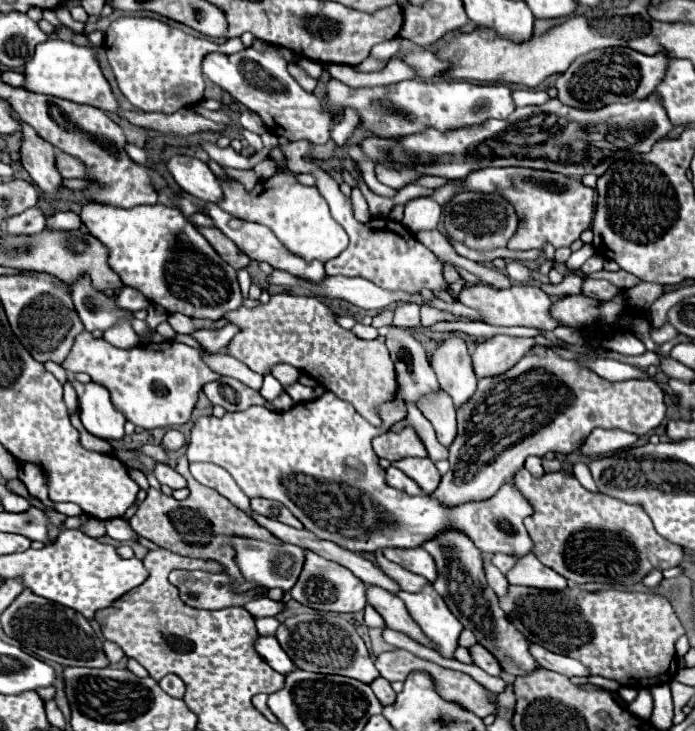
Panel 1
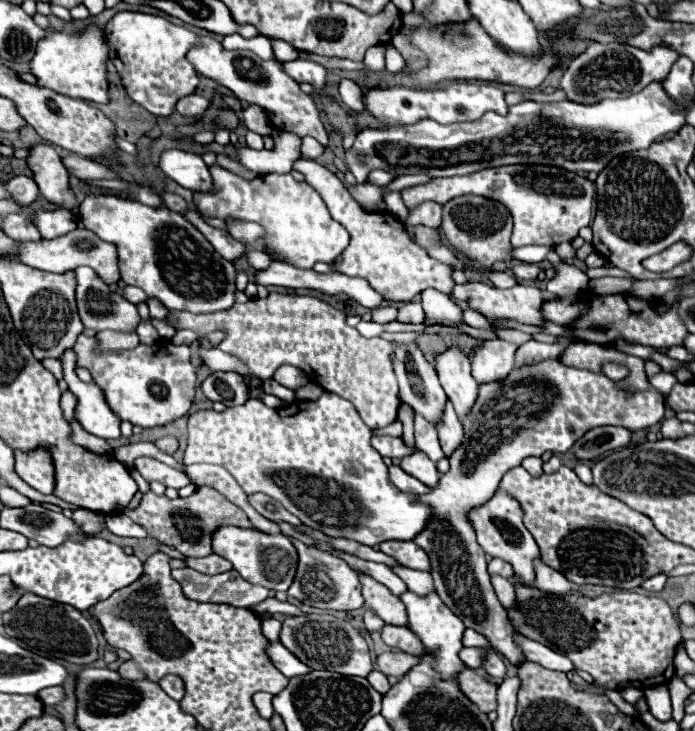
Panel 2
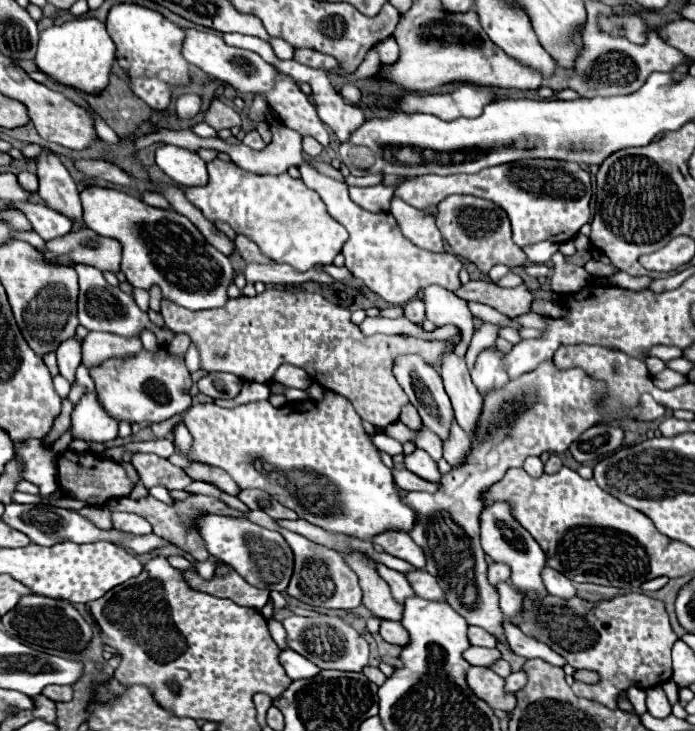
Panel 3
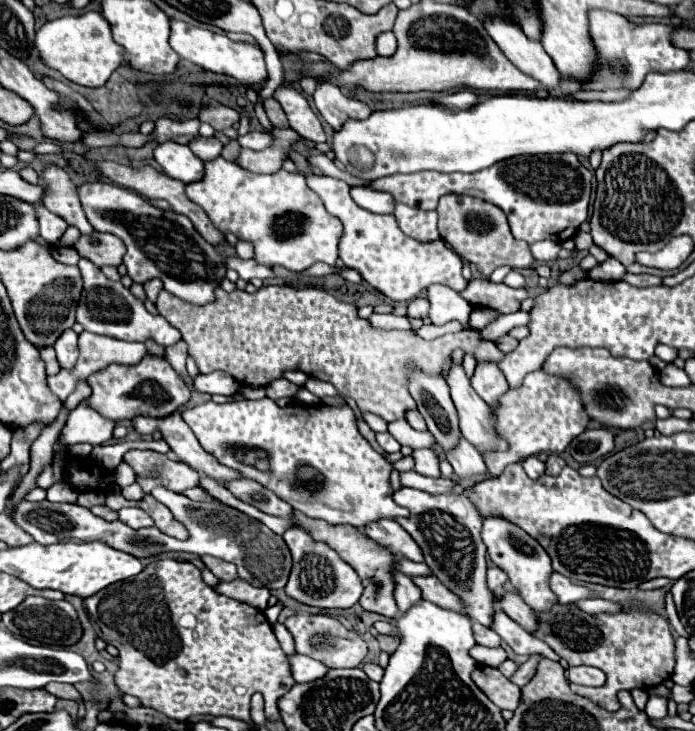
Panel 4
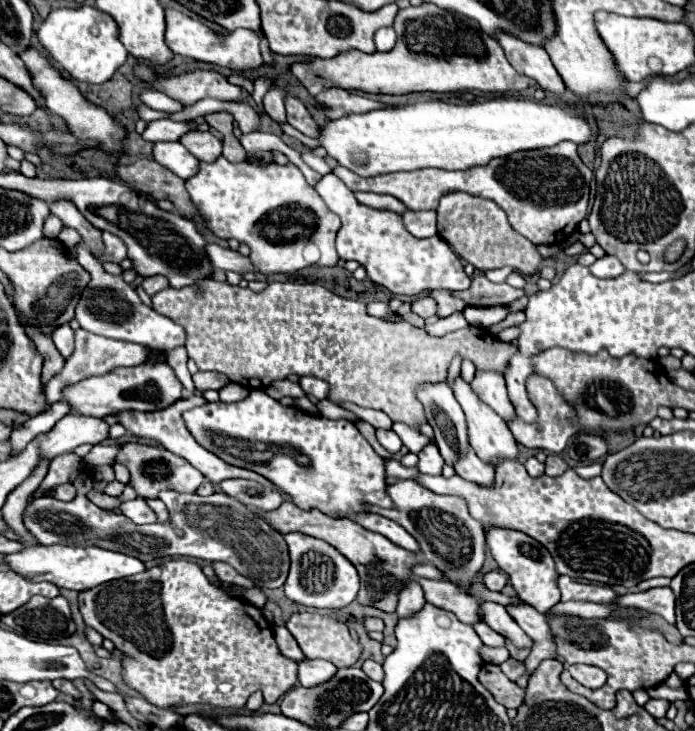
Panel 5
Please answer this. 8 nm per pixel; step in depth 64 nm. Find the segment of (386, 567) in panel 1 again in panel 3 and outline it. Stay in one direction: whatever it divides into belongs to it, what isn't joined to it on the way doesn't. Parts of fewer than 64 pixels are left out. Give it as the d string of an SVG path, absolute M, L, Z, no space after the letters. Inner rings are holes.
M414 570L406 574L410 586L414 588L416 596L426 598L426 600L440 600L446 602L446 596L440 588L440 584L436 584L436 578L432 574L428 574L426 570Z

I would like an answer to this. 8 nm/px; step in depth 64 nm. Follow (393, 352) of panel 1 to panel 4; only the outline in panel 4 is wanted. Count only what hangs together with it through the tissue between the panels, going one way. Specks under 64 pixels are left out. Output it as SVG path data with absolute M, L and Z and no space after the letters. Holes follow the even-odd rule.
M410 372L408 388L418 404L418 412L428 424L430 434L442 446L442 454L450 452L460 442L460 420L446 380L442 376Z

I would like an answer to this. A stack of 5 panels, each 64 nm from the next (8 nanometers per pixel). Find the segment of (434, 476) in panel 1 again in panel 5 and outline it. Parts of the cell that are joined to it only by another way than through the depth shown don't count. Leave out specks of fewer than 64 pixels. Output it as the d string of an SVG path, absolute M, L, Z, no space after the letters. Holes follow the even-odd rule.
M428 444L418 452L418 468L422 474L430 474L430 476L440 476L442 474L442 466L444 466L444 458L440 456L440 450L436 448L436 444Z

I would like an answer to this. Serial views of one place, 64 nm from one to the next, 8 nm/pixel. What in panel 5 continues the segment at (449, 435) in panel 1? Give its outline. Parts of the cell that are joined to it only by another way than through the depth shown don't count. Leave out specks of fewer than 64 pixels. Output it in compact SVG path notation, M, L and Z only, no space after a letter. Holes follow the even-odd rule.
M472 450L454 464L454 470L458 476L462 476L464 480L474 482L474 484L488 486L494 480L494 468L490 464L482 462Z

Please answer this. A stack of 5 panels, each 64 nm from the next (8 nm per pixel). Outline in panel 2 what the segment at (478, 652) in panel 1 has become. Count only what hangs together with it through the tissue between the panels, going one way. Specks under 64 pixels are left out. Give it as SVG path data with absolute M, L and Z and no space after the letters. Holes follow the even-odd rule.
M488 650L488 658L484 662L484 668L494 678L506 678L506 664L504 664L504 660L494 650Z

